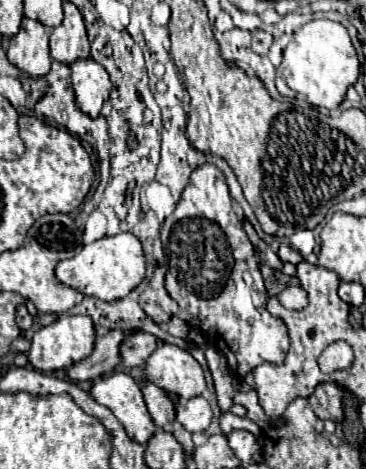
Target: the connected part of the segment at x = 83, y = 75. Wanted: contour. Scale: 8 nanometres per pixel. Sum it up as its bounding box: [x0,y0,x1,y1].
[71,58,111,118]

